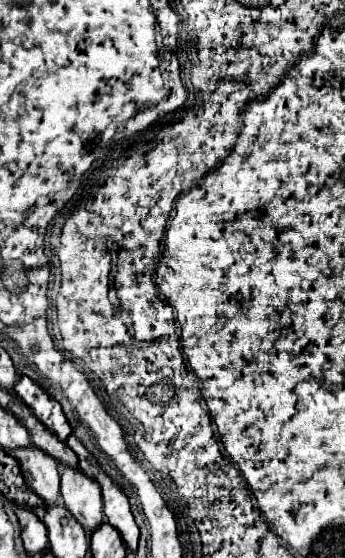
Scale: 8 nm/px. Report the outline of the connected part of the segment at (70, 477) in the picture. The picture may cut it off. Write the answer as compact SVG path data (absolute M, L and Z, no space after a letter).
M69 466L61 472L61 500L65 508L77 518L77 522L85 528L87 534L93 532L99 522L103 524L103 500L101 488L93 478L83 474L81 470L69 470Z

